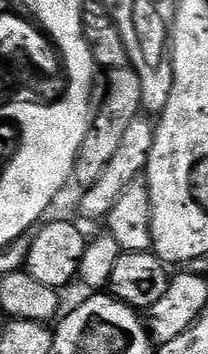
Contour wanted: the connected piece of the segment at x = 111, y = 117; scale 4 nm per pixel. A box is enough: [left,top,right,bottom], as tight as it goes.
[73,69,143,187]

